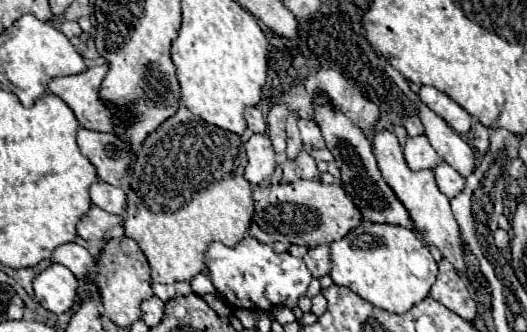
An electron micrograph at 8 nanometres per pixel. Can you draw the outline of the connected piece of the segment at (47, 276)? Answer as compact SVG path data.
M51 264L33 280L35 300L49 312L67 312L77 298L79 280L63 264Z

